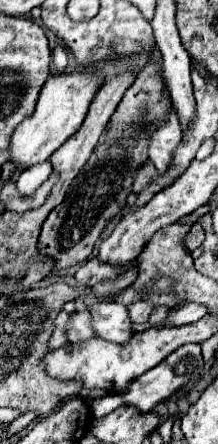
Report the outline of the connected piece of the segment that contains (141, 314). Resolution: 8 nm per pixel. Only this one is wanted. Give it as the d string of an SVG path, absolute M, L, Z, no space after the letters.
M137 301L137 303L133 303L133 305L129 305L127 307L129 309L129 317L131 317L131 321L137 321L137 323L145 323L145 321L149 321L149 315L153 313L153 305L151 303L145 303L145 301Z

